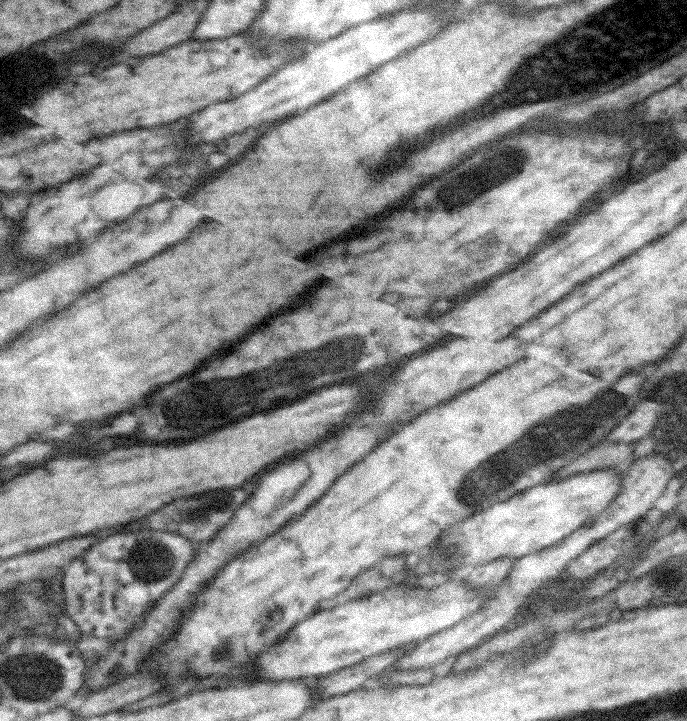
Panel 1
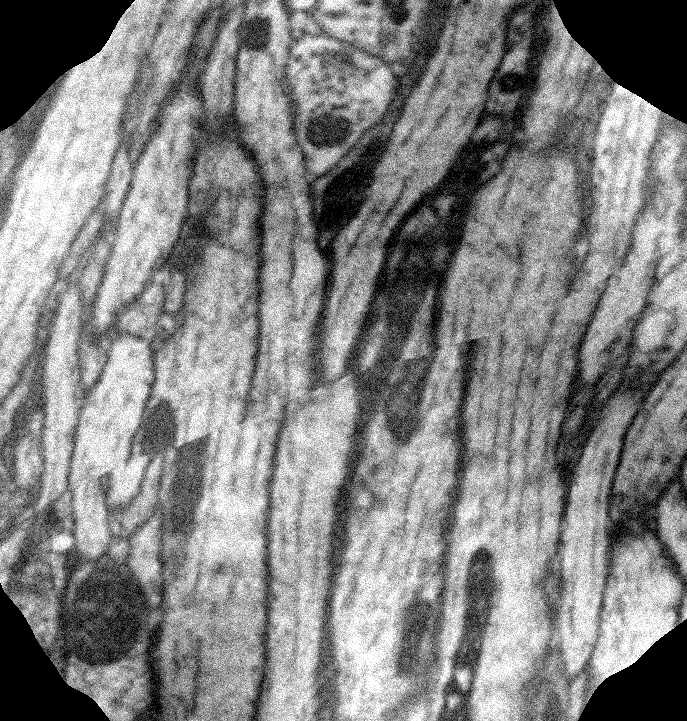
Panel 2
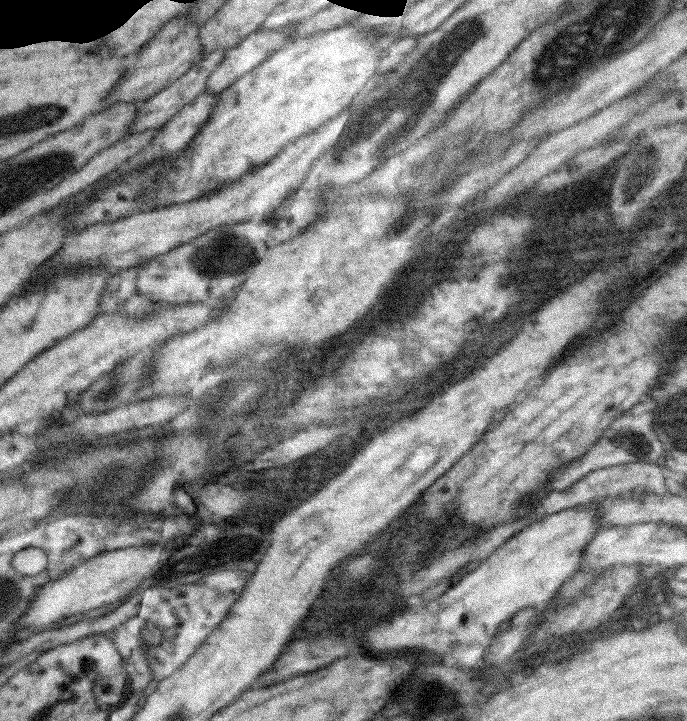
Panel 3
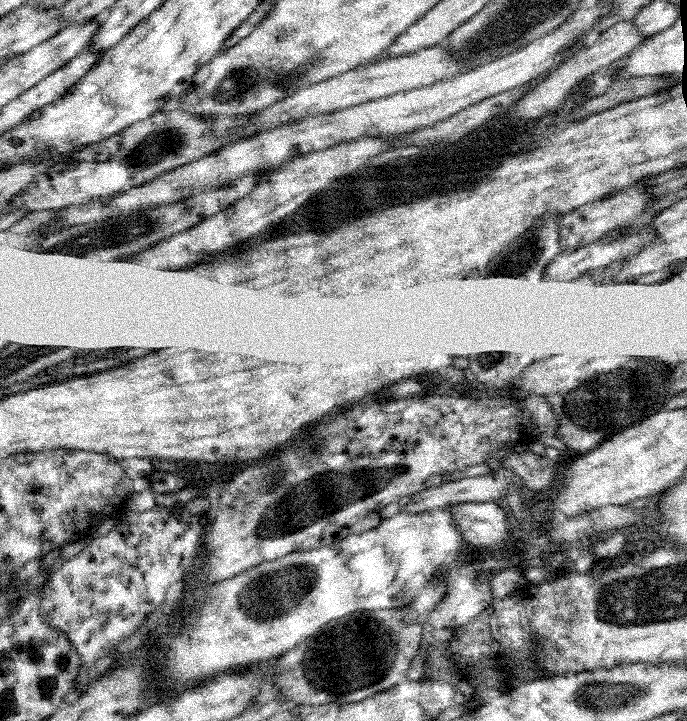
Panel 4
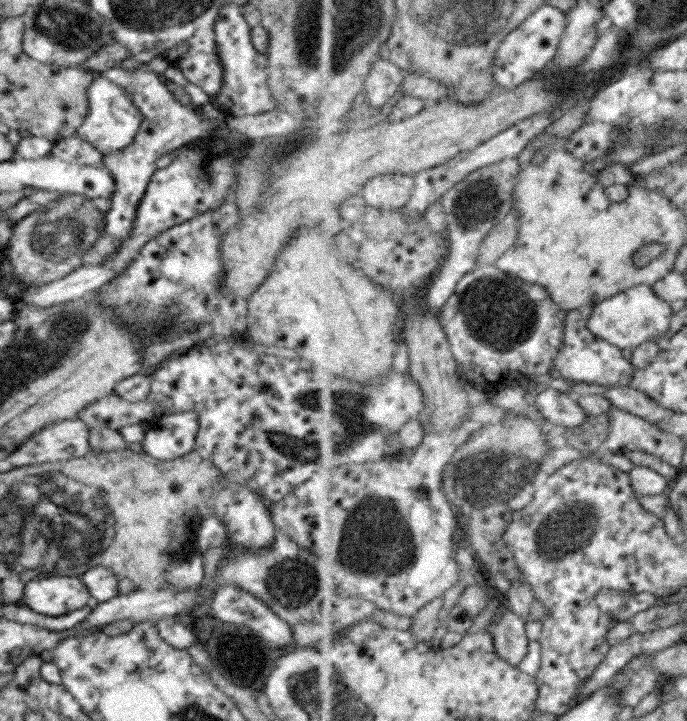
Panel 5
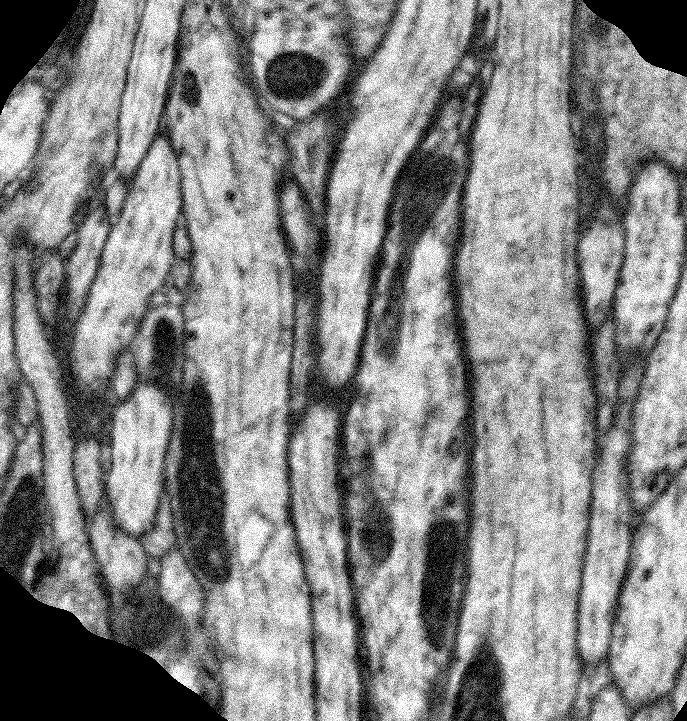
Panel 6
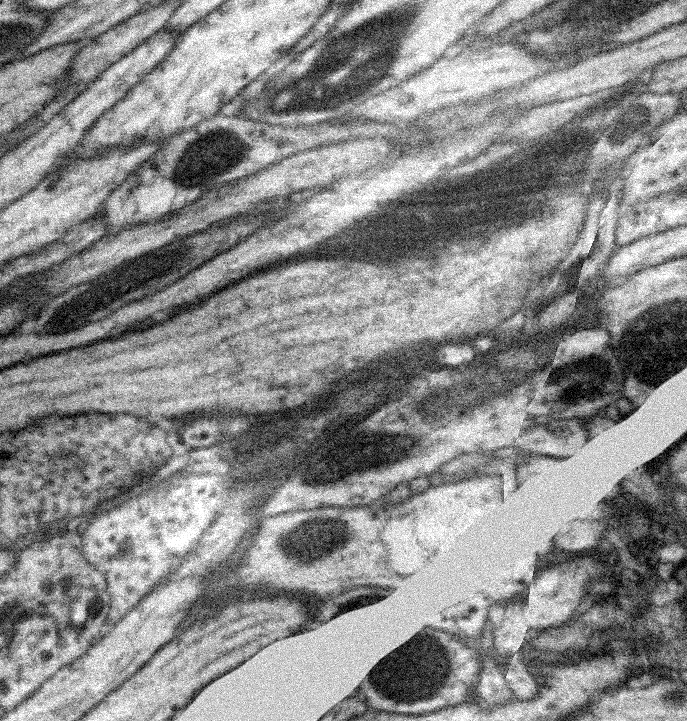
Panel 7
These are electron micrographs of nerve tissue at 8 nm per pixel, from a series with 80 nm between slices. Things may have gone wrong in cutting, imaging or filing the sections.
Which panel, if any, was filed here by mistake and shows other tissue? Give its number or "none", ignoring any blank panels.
5

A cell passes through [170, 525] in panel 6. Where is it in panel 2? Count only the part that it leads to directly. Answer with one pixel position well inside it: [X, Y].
[123, 524]

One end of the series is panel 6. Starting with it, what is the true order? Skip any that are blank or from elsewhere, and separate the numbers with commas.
6, 1, 2, 3, 7, 4

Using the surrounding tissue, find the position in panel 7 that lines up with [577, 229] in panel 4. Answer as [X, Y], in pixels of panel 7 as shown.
[629, 230]

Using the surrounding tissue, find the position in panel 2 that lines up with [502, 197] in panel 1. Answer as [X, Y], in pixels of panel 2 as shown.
[386, 647]

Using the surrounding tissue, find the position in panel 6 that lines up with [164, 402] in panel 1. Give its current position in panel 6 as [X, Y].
[450, 167]

